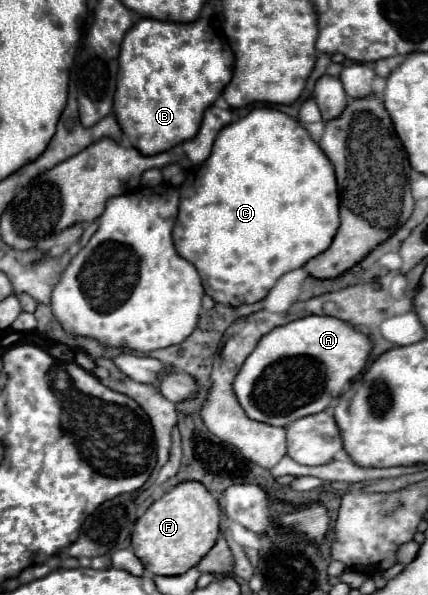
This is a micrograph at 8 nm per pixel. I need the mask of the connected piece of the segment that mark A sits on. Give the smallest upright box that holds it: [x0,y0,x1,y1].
[235,316,373,426]

